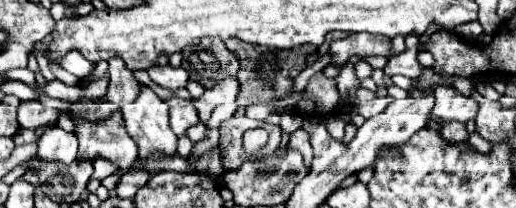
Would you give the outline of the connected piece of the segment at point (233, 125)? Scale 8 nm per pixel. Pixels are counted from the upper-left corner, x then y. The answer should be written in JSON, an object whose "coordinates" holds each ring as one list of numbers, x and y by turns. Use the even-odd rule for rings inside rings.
{"coordinates":[[246,116,230,117,222,122,220,126,220,148,223,152,223,158,227,159,226,171,237,169,243,163,242,160,242,140,244,132,252,128,264,128,269,130,270,143,274,151,278,149,281,141,282,131,278,125,264,123,263,121,253,120],[275,138,276,141,272,141]]}

